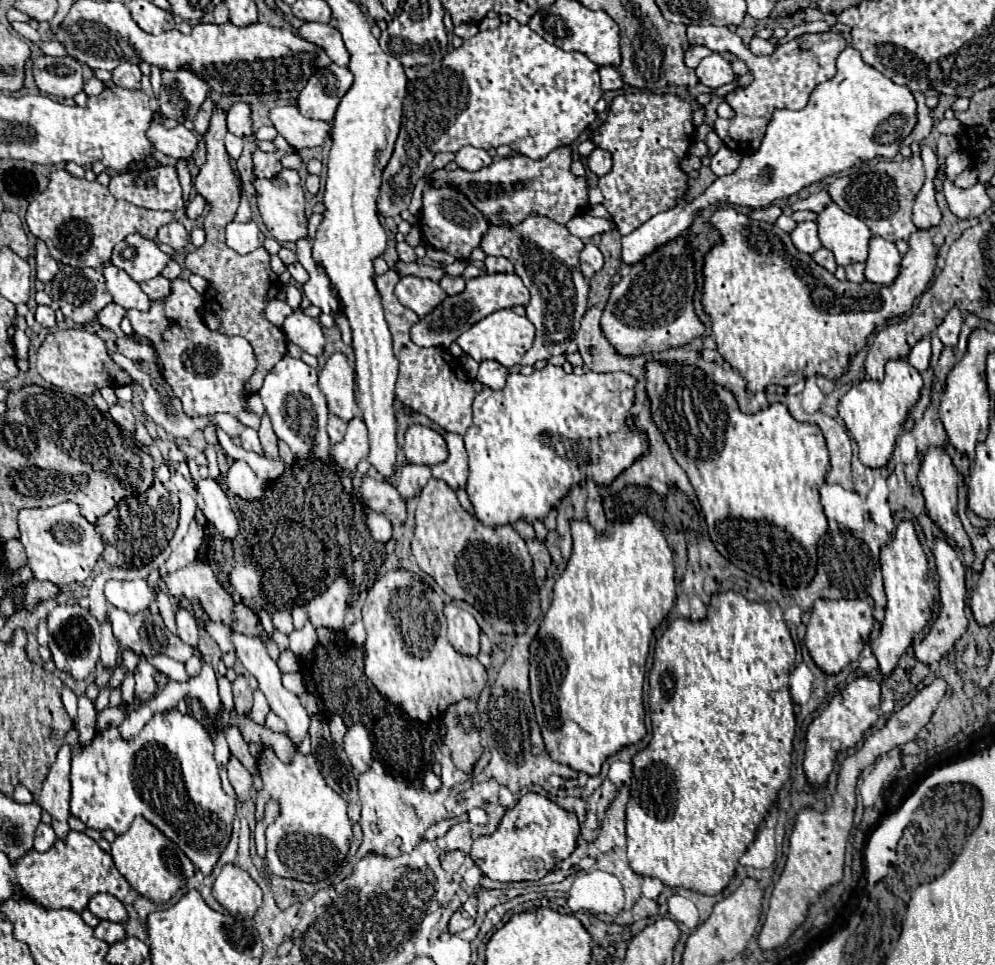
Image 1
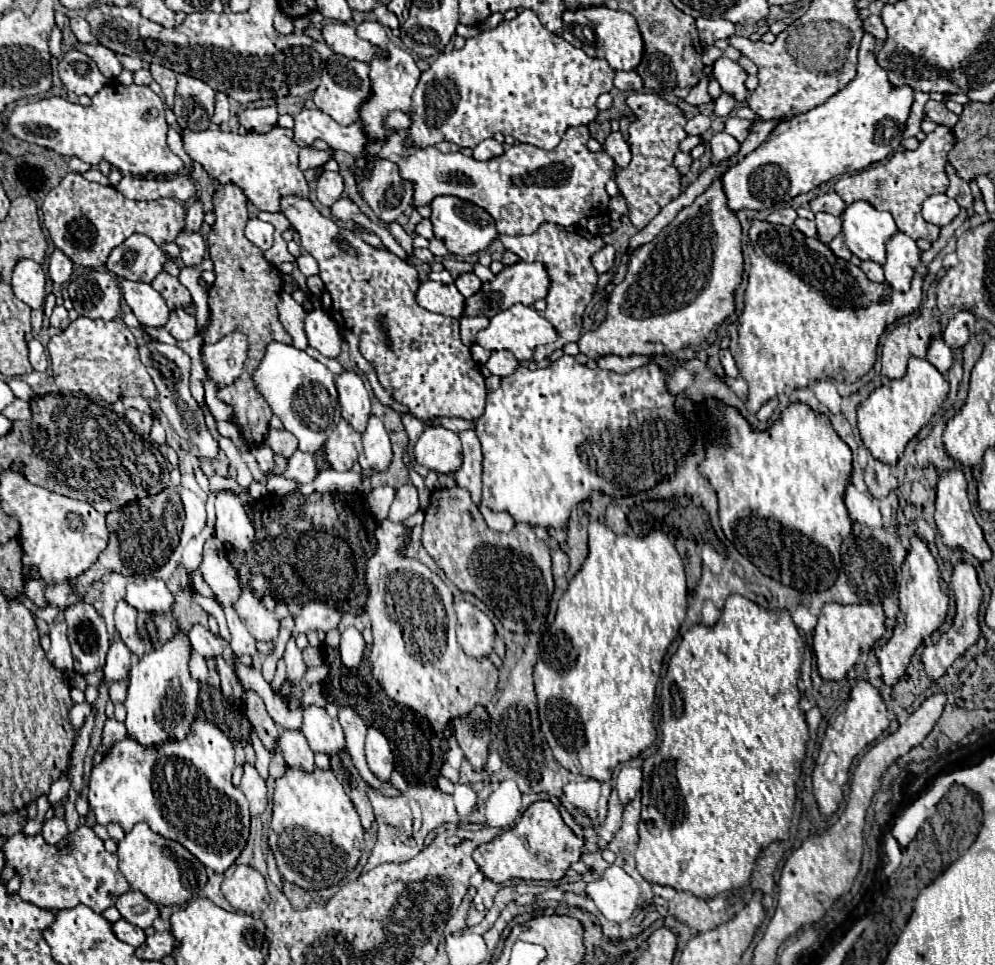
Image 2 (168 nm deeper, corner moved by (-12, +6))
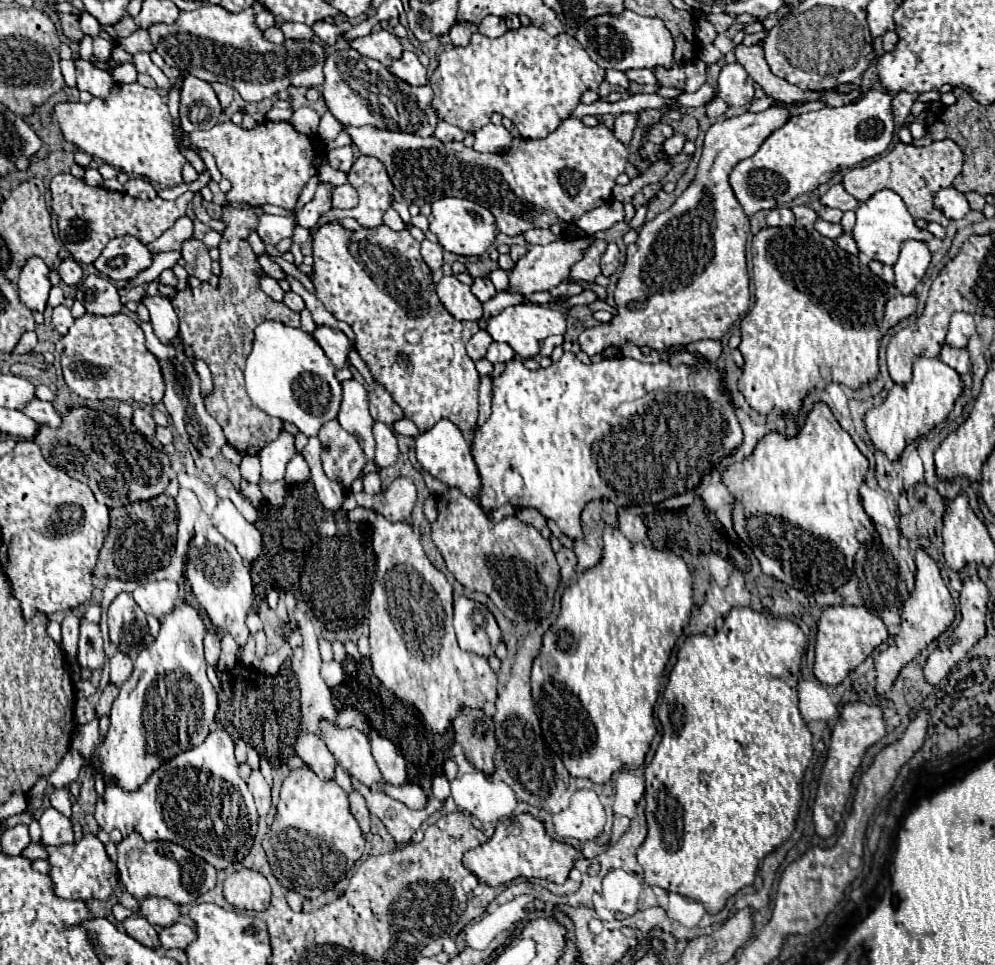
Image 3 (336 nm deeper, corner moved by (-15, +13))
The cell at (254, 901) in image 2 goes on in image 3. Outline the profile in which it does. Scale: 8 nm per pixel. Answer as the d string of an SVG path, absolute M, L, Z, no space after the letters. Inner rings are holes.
M240 869L226 877L224 897L238 909L264 911L270 903L270 885L262 873L254 869Z

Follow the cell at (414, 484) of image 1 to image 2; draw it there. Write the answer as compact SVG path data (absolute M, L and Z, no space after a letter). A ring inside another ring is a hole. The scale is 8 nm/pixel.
M405 484L401 488L397 488L397 494L391 502L389 508L389 520L391 522L403 522L407 520L411 514L415 514L419 510L419 500L417 500L417 488L413 484Z

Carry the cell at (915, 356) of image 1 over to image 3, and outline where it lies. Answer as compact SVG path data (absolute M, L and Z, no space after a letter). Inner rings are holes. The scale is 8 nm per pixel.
M944 345L940 355L938 355L938 359L944 361L946 365L950 365L960 375L964 375L970 369L970 359L968 359L968 351L966 349L956 349L956 347Z

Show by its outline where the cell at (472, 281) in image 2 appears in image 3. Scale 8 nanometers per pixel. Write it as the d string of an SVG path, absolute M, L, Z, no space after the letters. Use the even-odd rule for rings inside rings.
M474 277L474 283L472 283L470 289L482 303L496 295L496 289L494 289L494 285L492 285L492 281L488 277Z

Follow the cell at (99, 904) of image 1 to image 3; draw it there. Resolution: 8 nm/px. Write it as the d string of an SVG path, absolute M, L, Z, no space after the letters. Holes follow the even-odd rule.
M144 897L138 903L138 915L148 919L148 923L152 923L152 925L168 927L168 925L172 925L174 921L180 919L180 909L178 909L178 905L174 905L168 899Z

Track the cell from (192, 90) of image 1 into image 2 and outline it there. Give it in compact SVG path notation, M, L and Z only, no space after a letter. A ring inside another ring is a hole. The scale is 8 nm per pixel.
M179 74L173 112L183 130L207 130L213 116L215 90L205 82Z

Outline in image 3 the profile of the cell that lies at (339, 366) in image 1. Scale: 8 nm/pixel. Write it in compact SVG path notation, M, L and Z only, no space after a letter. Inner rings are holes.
M348 379L342 381L342 391L344 391L344 399L340 405L340 413L338 413L338 421L340 425L356 435L356 439L360 441L364 453L366 453L366 467L362 473L374 471L374 437L372 437L372 423L374 419L370 417L368 411L368 391L362 383L358 383L356 379Z

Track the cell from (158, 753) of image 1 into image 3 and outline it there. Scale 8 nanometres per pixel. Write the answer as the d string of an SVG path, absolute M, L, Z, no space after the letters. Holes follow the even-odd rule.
M216 727L202 745L168 759L136 791L126 791L116 781L108 783L104 795L98 797L94 817L108 833L120 829L124 837L138 831L148 841L166 839L206 859L212 867L226 869L248 855L256 837L258 811L238 775L234 741L222 727Z

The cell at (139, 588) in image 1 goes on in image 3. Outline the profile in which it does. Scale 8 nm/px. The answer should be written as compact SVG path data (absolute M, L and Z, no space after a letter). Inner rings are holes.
M142 581L132 593L140 609L154 617L168 615L176 605L178 595L180 591L174 581Z

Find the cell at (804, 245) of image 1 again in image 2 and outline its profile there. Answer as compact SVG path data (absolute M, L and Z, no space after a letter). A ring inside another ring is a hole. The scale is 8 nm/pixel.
M817 212L815 214L815 224L819 230L819 240L821 242L831 242L837 234L841 234L841 218L831 216L827 212Z

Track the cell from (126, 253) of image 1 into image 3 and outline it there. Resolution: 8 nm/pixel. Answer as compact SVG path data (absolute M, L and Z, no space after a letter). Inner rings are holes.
M134 235L108 241L94 267L114 281L128 281L146 271L154 261L154 253Z

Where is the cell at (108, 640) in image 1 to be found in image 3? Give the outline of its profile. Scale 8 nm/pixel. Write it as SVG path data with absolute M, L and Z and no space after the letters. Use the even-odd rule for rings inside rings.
M116 651L112 653L110 657L110 681L114 685L122 685L132 673L132 659L122 653L122 651Z

